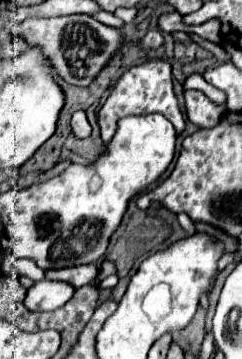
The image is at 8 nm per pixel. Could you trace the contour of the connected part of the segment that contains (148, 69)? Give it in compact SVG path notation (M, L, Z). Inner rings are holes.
M152 59L150 62L132 66L130 70L126 70L122 74L122 78L114 86L110 98L106 100L106 104L98 112L98 124L100 124L100 132L102 132L102 142L108 144L112 140L112 136L116 134L120 118L130 116L130 114L152 114L152 112L164 114L174 124L174 130L176 130L178 136L184 132L186 122L184 122L182 112L180 112L176 94L174 94L172 74L168 72L166 60L164 59Z

